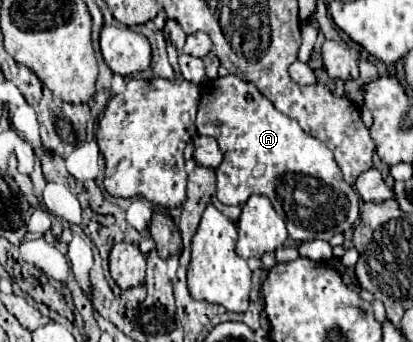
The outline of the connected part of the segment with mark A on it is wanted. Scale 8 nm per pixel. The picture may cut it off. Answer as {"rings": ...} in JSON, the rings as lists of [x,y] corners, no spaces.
{"rings":[[[234,74],[224,78],[216,78],[202,88],[198,118],[196,118],[198,134],[202,136],[216,136],[220,150],[224,154],[222,164],[216,168],[218,186],[216,198],[222,204],[244,204],[248,196],[262,194],[268,196],[274,210],[286,222],[290,238],[296,242],[306,240],[330,240],[336,232],[346,232],[358,220],[358,192],[348,184],[348,204],[346,204],[346,182],[342,178],[340,168],[334,162],[332,150],[318,138],[306,134],[296,120],[288,118],[286,114],[278,112],[274,104],[252,84],[244,82]]]}

